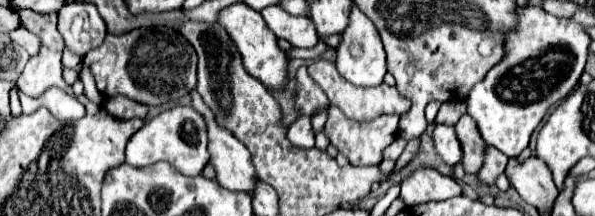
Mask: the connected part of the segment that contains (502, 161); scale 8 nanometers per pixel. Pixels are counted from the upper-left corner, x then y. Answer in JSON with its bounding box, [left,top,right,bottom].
[478,145,508,185]

